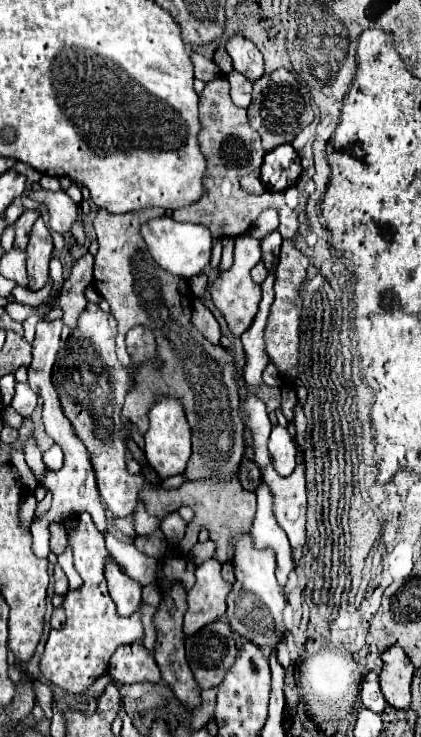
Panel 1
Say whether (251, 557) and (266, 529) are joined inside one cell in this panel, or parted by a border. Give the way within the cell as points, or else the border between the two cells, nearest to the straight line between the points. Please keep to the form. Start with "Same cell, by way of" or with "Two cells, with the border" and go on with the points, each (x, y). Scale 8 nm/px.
Two cells, with the border (249, 533), (255, 548), (259, 550), (269, 549), (275, 553), (277, 563), (276, 577), (279, 584), (284, 587)

